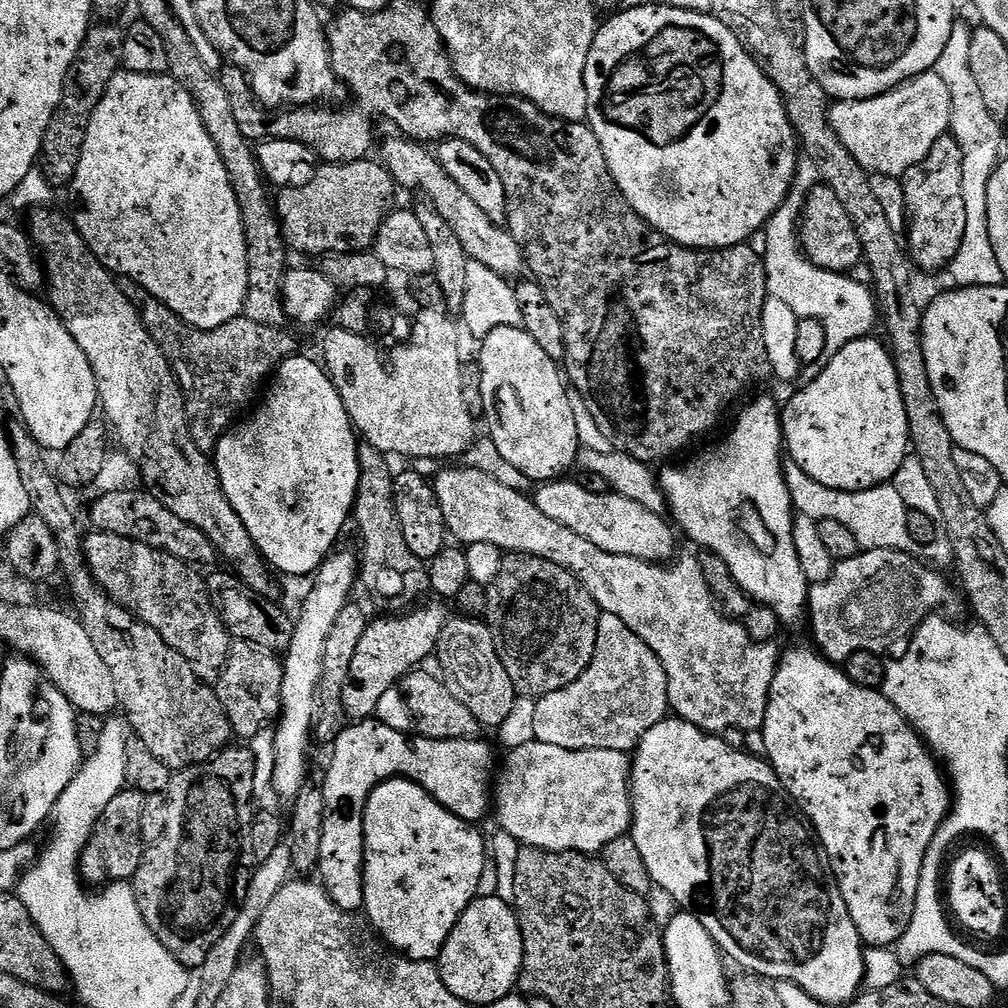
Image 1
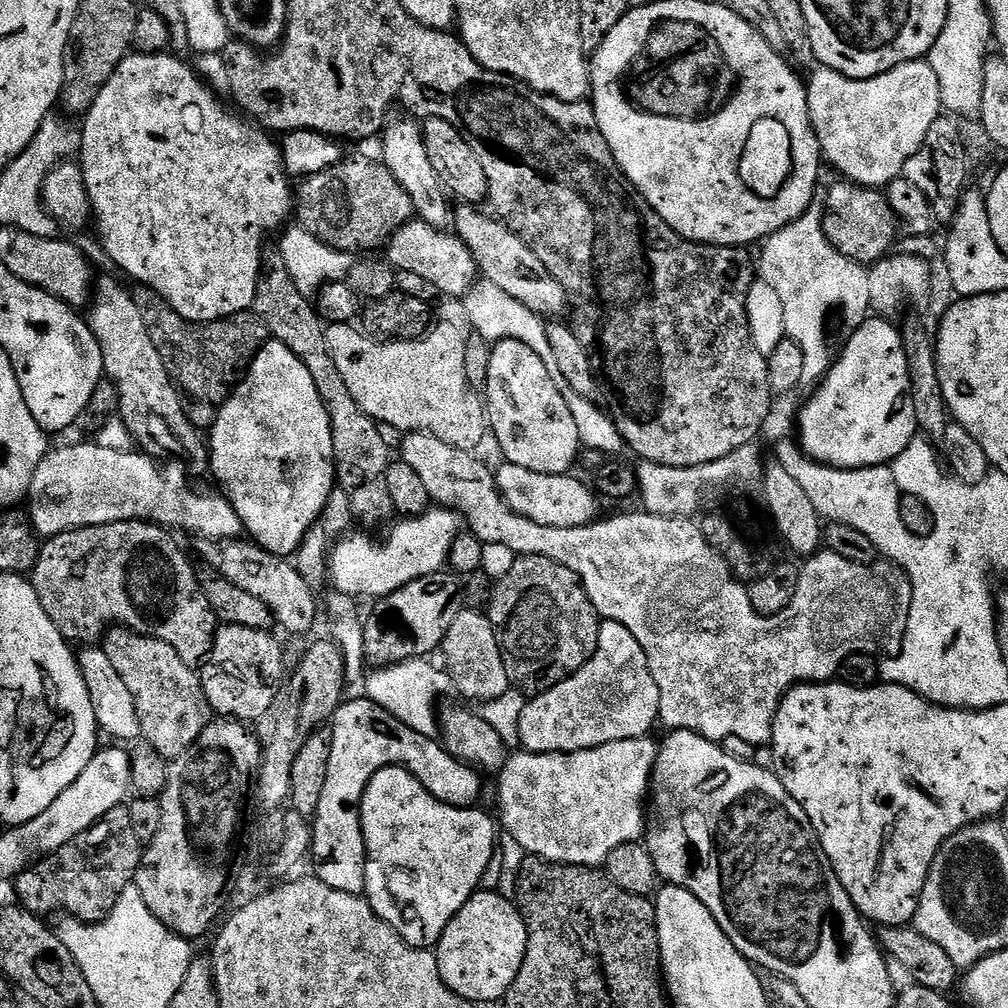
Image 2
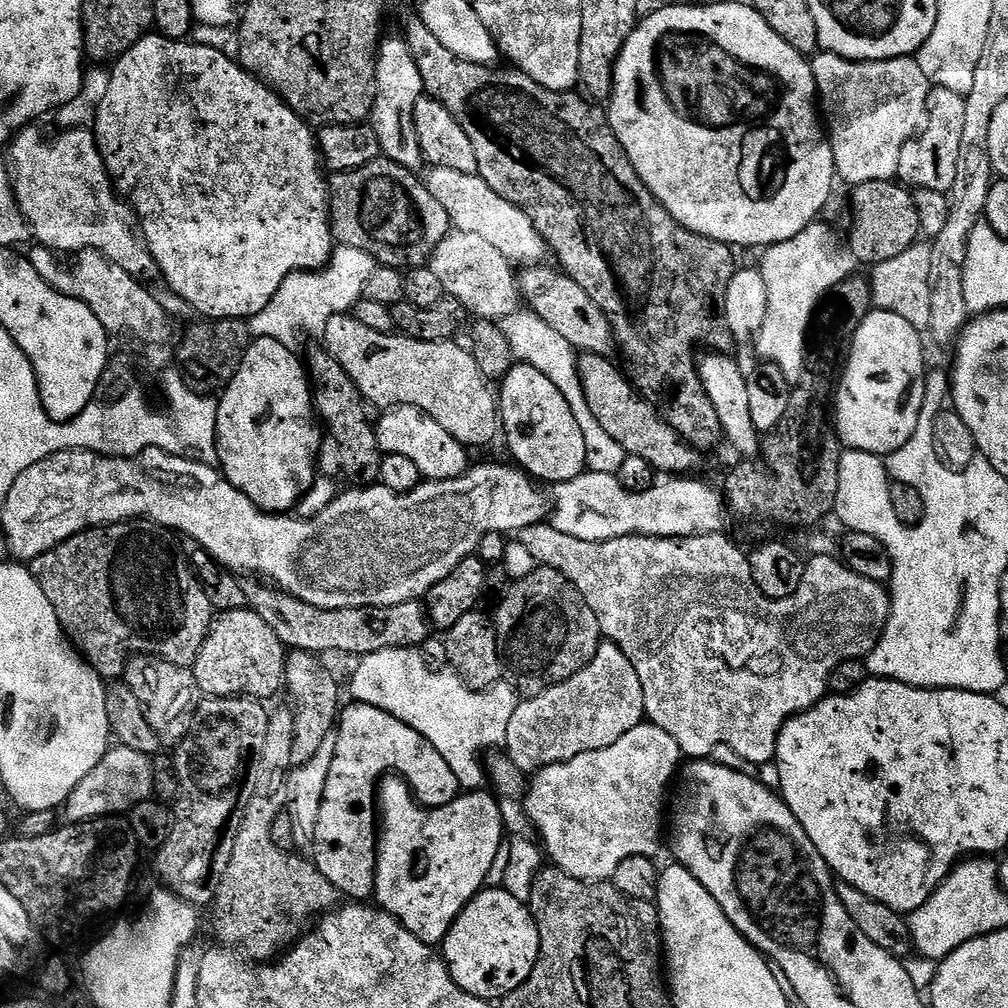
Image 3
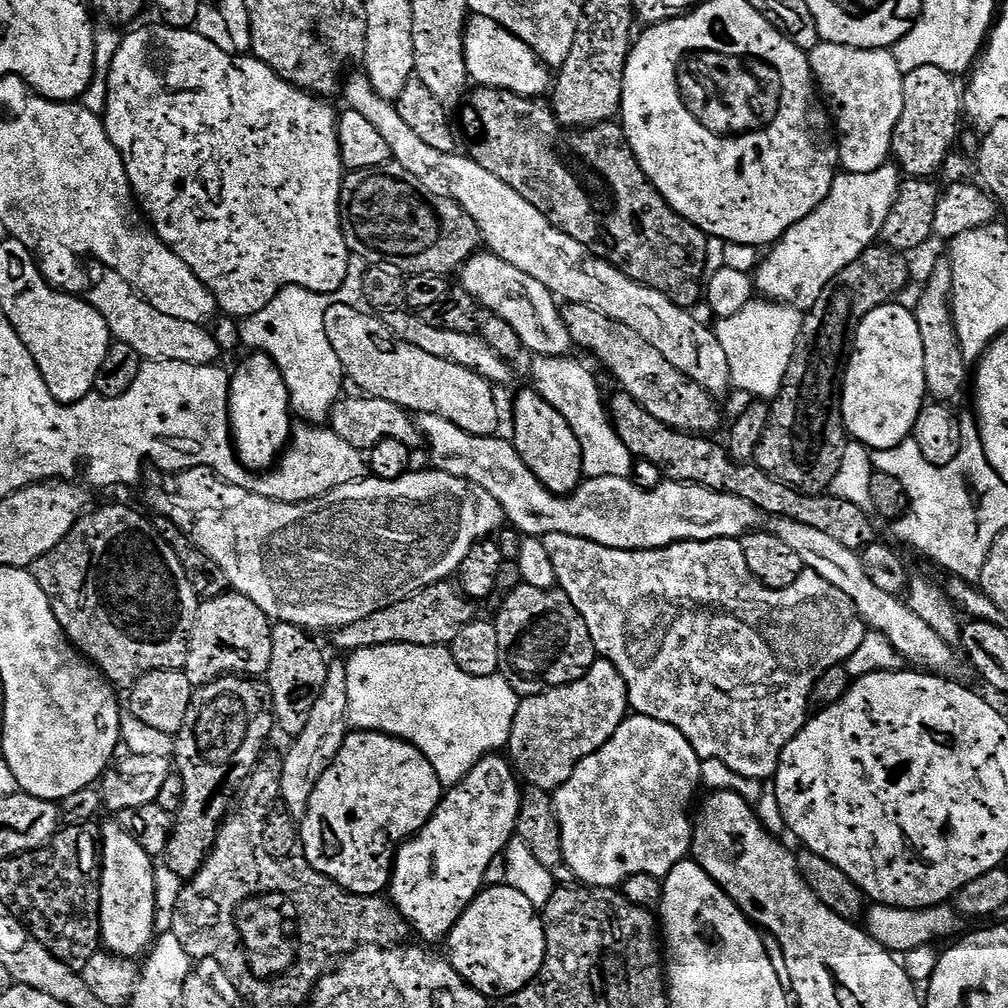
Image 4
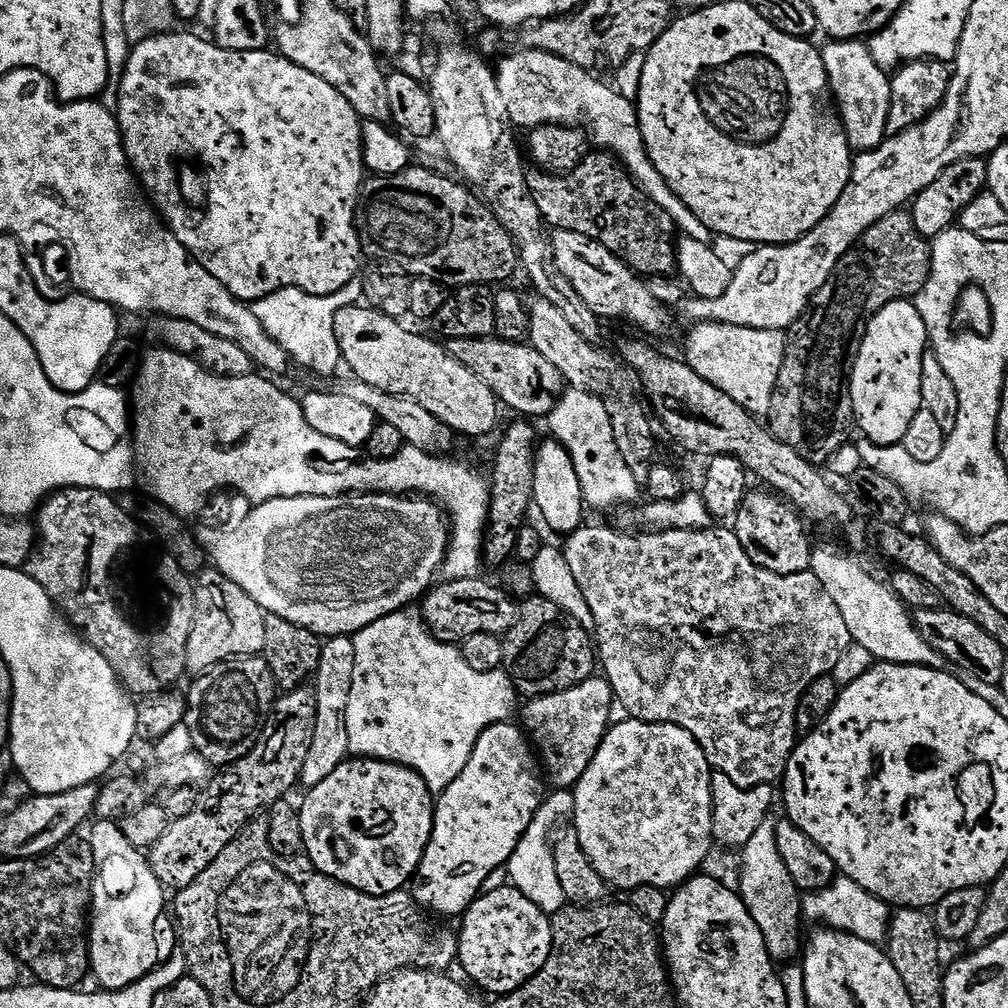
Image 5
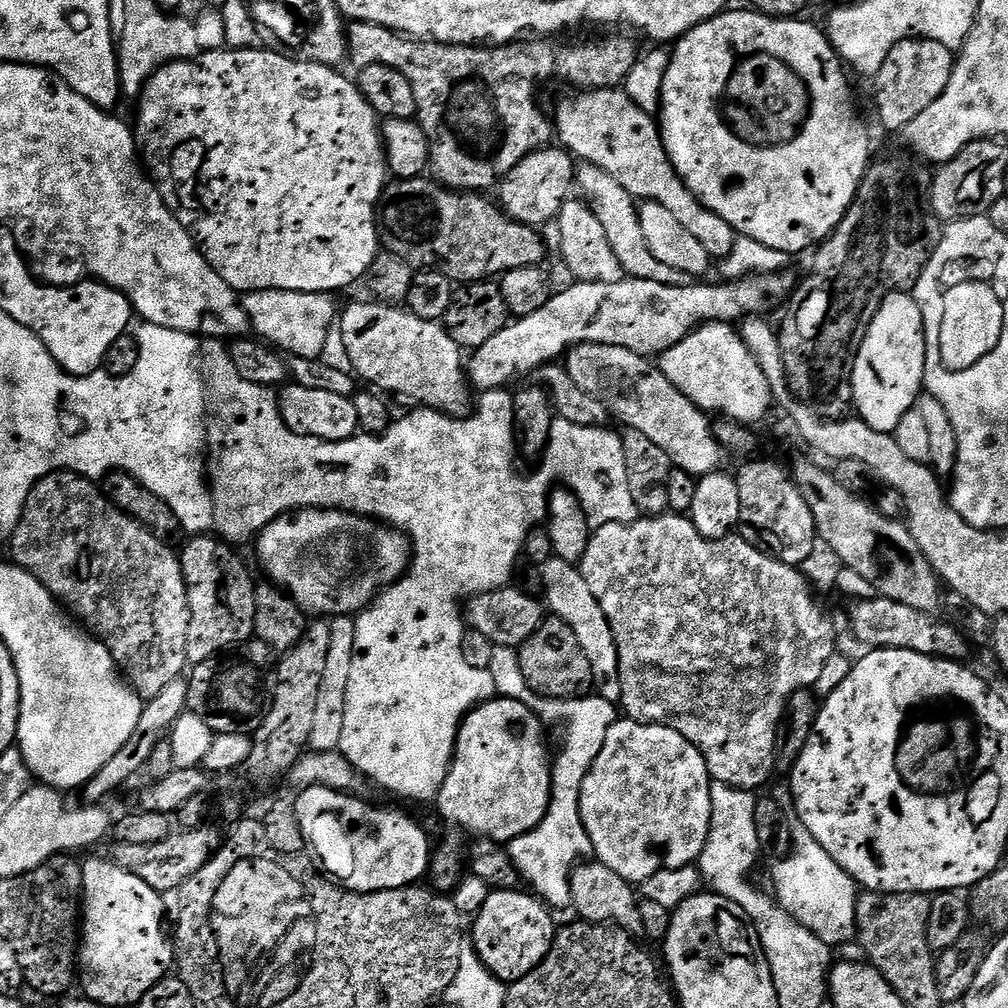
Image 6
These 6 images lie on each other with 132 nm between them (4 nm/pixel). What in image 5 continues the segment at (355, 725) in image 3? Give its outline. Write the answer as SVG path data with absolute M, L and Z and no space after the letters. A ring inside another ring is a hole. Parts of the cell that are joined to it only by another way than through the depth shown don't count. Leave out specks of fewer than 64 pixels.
M349 758L306 795L299 805L304 852L318 872L371 896L409 887L432 837L434 794L421 776L385 760Z

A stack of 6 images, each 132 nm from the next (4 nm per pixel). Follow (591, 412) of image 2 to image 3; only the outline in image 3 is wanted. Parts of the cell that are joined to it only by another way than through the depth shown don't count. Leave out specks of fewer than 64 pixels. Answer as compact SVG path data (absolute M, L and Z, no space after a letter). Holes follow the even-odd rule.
M531 310L511 312L504 320L499 321L499 325L502 334L506 334L506 342L510 342L513 357L521 364L534 366L534 370L542 370L542 374L546 374L546 378L550 378L550 382L558 386L558 394L566 398L574 418L578 418L582 438L586 438L588 468L602 474L619 473L626 453L622 446L618 446L618 442L614 442L614 438L610 438L610 434L606 434L606 430L602 430L602 425L596 421L594 414L590 414L590 406L586 406L586 396L582 394L582 384L578 378L576 349L570 346L570 342L566 342L566 338L562 338L562 334L557 334L550 326L546 326L546 322L542 322L542 318L538 318Z

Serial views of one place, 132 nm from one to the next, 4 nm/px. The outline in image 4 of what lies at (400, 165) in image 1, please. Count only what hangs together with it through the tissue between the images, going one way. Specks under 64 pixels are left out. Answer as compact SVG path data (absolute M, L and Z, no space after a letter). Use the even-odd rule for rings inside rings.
M581 304L563 305L566 330L570 330L570 338L577 349L585 348L593 352L606 367L612 371L619 387L627 392L634 402L638 402L658 418L658 422L666 422L666 426L677 428L679 432L697 434L715 433L720 424L720 408L717 397L710 395L705 388L698 386L682 370L674 370L662 353L650 342L646 342L630 326L622 326L622 322L614 322L614 318L606 318L598 310Z

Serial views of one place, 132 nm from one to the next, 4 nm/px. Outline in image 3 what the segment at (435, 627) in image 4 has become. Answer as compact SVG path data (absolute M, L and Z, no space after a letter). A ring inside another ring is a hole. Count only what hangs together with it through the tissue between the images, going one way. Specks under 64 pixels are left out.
M256 578L245 579L243 586L248 607L262 618L262 622L266 622L266 626L270 626L270 630L274 630L274 634L278 634L288 650L317 654L345 652L348 656L359 658L382 650L419 649L419 644L426 643L430 633L428 614L420 600L402 602L398 606L326 610L310 606L310 602L302 602L289 592L282 592Z

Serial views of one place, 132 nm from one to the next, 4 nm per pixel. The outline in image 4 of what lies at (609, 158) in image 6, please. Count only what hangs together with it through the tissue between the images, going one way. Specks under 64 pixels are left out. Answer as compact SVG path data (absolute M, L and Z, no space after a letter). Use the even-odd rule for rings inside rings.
M473 15L465 26L464 56L469 77L481 88L510 90L519 96L540 98L554 84L554 76L548 65L540 61L538 54L534 54L534 50L530 50L522 38L510 34L510 30L485 16Z

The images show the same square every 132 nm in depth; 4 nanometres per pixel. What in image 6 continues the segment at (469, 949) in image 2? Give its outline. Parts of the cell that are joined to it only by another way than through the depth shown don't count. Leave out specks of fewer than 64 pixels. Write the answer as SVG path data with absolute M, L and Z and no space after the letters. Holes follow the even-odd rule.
M492 890L480 912L474 916L476 925L470 928L471 943L472 940L476 943L475 959L505 982L521 980L538 967L546 958L558 931L543 902L532 896L527 896L524 890Z

